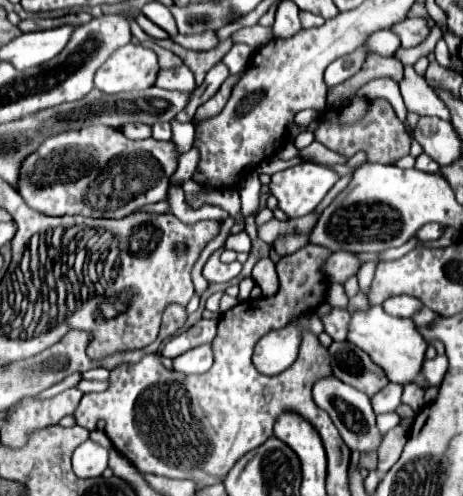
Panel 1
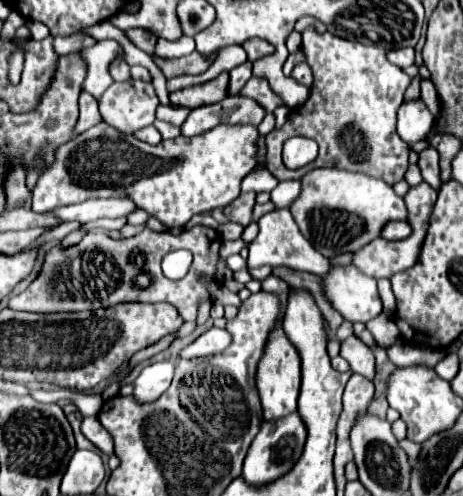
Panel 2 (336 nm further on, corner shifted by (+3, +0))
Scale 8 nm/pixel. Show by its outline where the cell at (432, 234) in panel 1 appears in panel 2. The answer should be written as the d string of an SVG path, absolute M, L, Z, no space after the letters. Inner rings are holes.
M388 222L388 226L384 226L382 230L382 238L386 240L404 240L412 234L412 228L408 222Z

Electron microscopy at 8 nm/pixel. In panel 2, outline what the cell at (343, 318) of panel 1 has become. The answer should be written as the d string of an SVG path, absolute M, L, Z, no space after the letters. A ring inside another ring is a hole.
M354 334L350 338L346 338L342 342L342 348L340 348L340 356L344 356L350 364L350 368L356 372L356 374L362 374L366 378L374 378L374 354L372 350L362 342L358 340Z

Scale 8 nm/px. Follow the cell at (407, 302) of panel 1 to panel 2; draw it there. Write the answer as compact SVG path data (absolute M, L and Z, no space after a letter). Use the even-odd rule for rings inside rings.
M332 266L324 278L324 292L332 306L350 322L368 322L382 312L376 280L364 276L354 266Z

